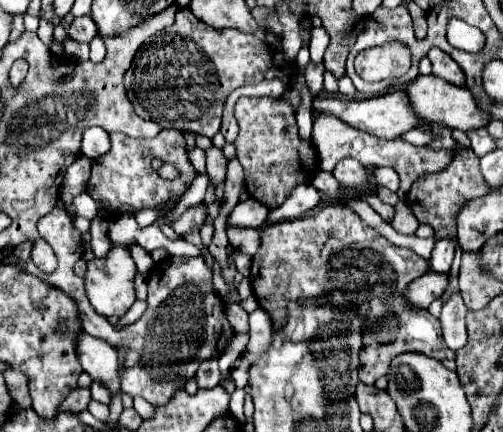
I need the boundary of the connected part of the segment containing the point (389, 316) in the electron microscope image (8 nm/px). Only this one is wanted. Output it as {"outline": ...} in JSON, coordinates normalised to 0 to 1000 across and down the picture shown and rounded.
{"outline":[[[654,475],[654,479],[642,479],[642,484],[634,484],[634,488],[626,488],[626,493],[618,493],[618,498],[606,498],[606,502],[598,502],[598,507],[586,507],[586,512],[555,512],[555,516],[543,516],[543,521],[535,521],[535,525],[527,525],[523,535],[519,535],[519,567],[515,567],[515,576],[511,576],[511,586],[503,590],[503,641],[495,637],[495,646],[503,650],[499,655],[499,664],[503,664],[503,683],[511,688],[511,697],[515,697],[515,706],[519,706],[519,715],[527,715],[535,729],[539,729],[539,738],[543,738],[543,757],[547,752],[563,752],[563,743],[567,743],[567,706],[571,706],[571,697],[575,692],[586,692],[586,697],[602,697],[602,692],[610,692],[610,688],[618,688],[618,683],[638,683],[638,678],[654,678],[658,683],[658,697],[662,697],[662,706],[666,711],[682,711],[682,715],[706,715],[706,720],[714,720],[718,729],[722,729],[722,813],[718,813],[718,845],[714,845],[714,877],[722,882],[722,887],[730,887],[730,891],[742,891],[753,873],[761,873],[765,863],[769,863],[769,854],[773,854],[773,836],[789,822],[789,817],[805,817],[805,813],[833,813],[833,817],[841,817],[841,822],[849,822],[849,826],[861,826],[861,831],[873,831],[873,836],[881,836],[881,831],[905,831],[905,817],[885,799],[885,789],[881,789],[881,780],[877,780],[877,752],[873,752],[873,738],[865,738],[853,720],[845,720],[845,715],[825,715],[825,711],[813,711],[809,701],[805,701],[805,692],[801,692],[801,674],[805,674],[805,664],[809,664],[809,655],[813,650],[821,650],[821,646],[829,646],[829,641],[837,641],[837,637],[845,637],[849,632],[849,604],[845,600],[837,600],[829,586],[821,586],[817,576],[797,576],[797,572],[785,572],[781,563],[773,563],[765,549],[757,549],[746,530],[738,530],[730,516],[722,516],[718,512],[718,502],[706,493],[706,488],[698,488],[694,479],[678,479],[678,475]]]}

